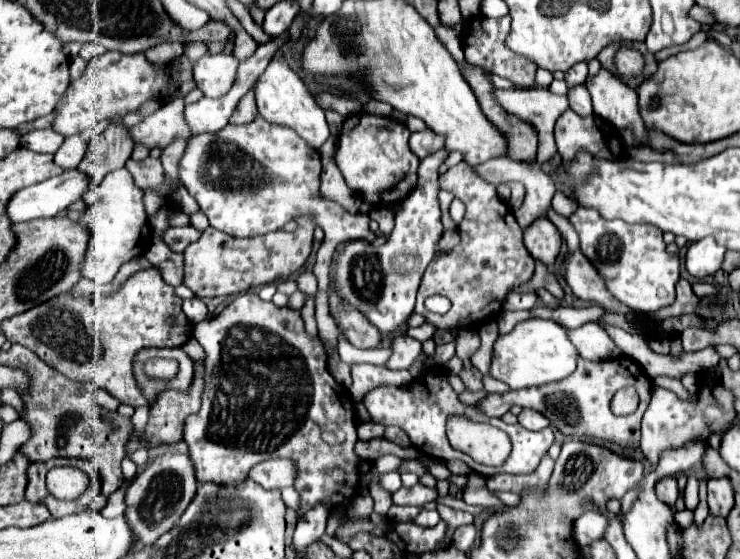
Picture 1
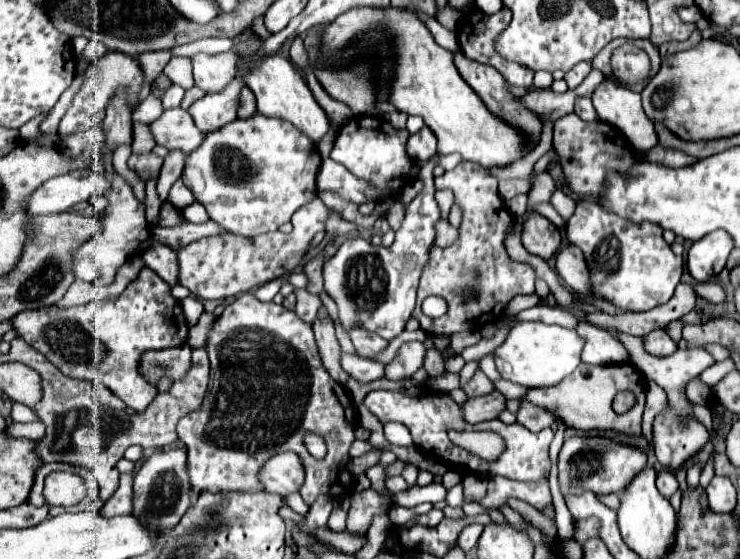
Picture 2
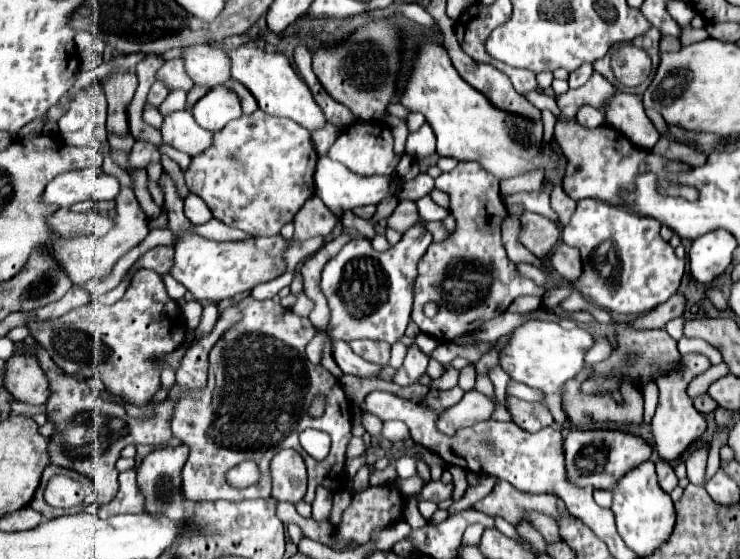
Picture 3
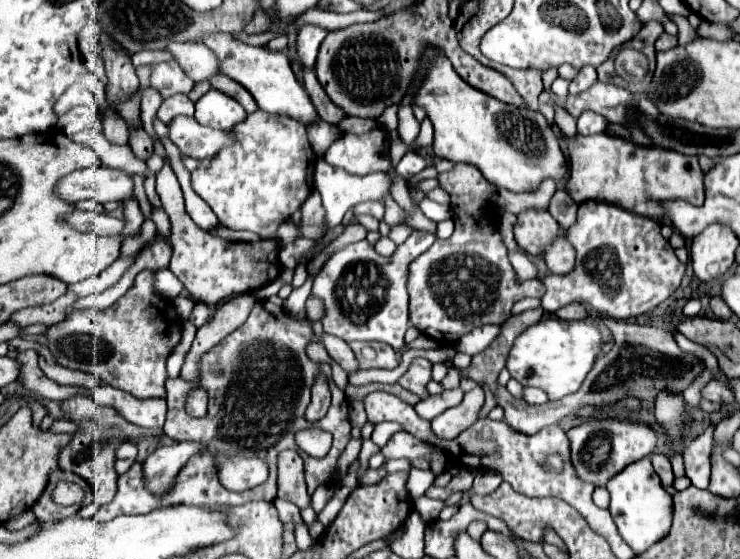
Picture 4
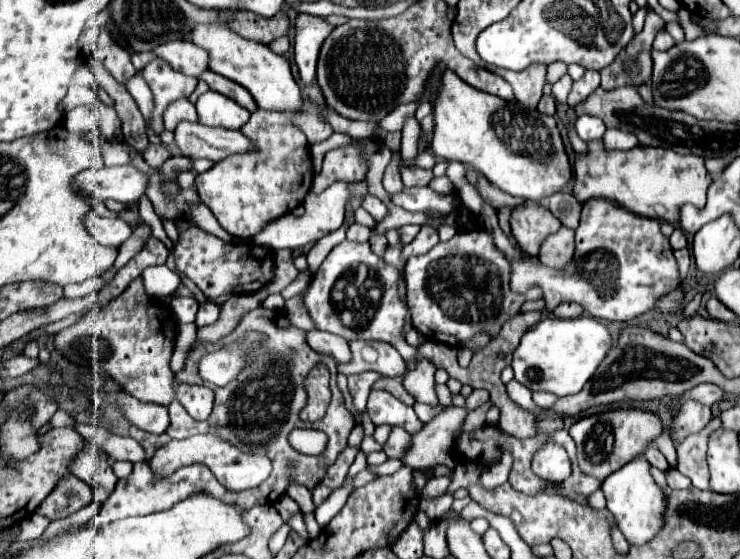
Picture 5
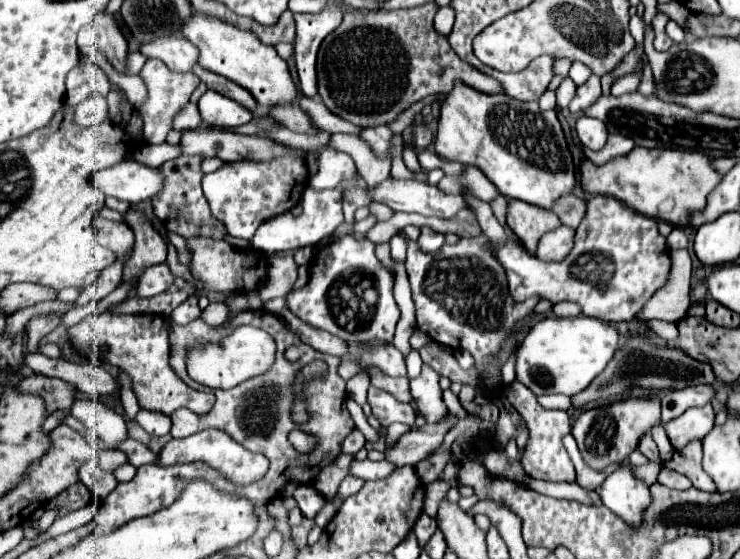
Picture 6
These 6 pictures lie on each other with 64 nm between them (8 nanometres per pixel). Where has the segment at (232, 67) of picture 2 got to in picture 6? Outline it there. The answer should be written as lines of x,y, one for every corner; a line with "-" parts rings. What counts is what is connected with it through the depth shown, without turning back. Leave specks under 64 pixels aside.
162,36
144,46
140,52
148,58
162,60
174,72
190,72
198,64
198,48
184,36

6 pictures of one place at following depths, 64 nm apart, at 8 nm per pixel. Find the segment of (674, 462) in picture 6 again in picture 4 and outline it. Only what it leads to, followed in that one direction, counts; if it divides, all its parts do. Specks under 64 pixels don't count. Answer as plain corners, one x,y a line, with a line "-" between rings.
714,426
706,428
698,438
690,440
684,446
684,466
686,476
692,480
694,486
706,488
710,480
710,454
712,454
712,432

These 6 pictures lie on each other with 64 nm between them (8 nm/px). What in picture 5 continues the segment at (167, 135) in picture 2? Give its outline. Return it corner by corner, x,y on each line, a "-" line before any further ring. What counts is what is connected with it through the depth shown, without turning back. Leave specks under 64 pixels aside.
182,120
182,124
176,126
174,142
184,156
192,160
208,158
214,162
252,148
250,140
240,130
208,128
202,124
188,124
188,120

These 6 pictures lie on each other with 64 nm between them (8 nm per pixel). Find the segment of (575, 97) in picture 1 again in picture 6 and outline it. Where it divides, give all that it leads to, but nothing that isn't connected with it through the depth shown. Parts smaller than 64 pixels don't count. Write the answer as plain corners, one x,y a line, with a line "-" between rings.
588,116
578,118
576,132
578,132
580,142
592,150
600,150
608,138
608,130
604,128
604,122
596,118
588,118

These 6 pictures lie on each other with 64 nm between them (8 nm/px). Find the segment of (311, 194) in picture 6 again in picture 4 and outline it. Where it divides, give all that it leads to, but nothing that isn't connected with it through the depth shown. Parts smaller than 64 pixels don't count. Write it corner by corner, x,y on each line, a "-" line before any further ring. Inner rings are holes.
324,158
318,160
316,170
314,170
314,180
316,180
316,188
320,190
322,196
322,204
326,208
326,220
328,226
334,228
342,222
344,214
354,208
360,202
368,202
368,200
378,200
382,202
382,198
390,192
390,176
384,172
378,174
368,174
368,176
352,176
348,172
344,172
342,168
332,168
-
288,220
288,222
284,222
284,224
278,228
278,232
276,232
272,238
278,238
280,244
288,244
288,242
300,238
300,228

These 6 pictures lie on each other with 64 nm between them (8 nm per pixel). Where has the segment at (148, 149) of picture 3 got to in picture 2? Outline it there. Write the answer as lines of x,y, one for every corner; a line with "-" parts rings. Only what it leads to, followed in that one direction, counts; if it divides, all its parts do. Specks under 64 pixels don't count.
142,154
142,156
130,156
128,158
128,168
134,170
144,182
150,178
150,176
158,176
160,172
160,166
162,166
162,158
158,158
156,154

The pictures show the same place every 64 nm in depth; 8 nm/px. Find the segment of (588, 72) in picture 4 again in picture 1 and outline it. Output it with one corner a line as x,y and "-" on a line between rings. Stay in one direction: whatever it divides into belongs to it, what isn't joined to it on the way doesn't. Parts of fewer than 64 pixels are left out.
578,62
578,64
574,64
574,66
566,72
566,84
568,84
568,86
584,84
586,76
588,76
588,64
586,64
586,62

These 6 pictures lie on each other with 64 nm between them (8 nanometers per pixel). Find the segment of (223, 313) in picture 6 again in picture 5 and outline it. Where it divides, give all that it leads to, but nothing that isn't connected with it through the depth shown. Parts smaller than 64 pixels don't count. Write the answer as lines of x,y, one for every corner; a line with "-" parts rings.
202,302
198,308
194,324
196,326
208,326
208,324
216,322
218,316
220,316
220,306
216,306
214,302

